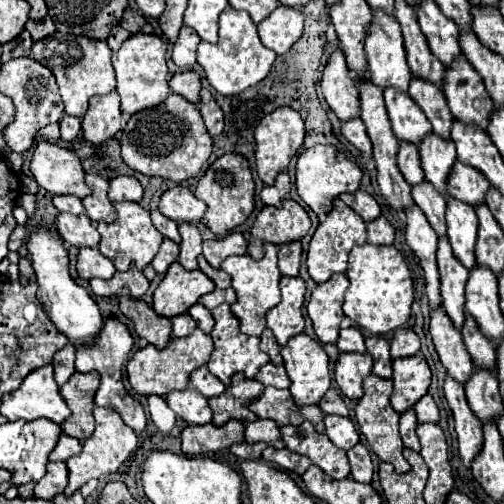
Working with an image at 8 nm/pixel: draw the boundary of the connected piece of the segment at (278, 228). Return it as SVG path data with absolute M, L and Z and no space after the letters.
M283 200L279 208L265 206L251 228L249 238L249 256L261 258L263 256L263 244L283 244L301 240L311 228L311 220L305 212L305 208L295 200Z

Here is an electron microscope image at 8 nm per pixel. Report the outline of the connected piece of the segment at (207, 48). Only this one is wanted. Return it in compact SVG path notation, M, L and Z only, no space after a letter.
M225 10L219 18L219 42L209 44L201 42L197 50L197 62L205 70L207 82L221 94L221 96L233 96L241 94L245 88L261 82L269 70L277 54L269 48L265 48L257 36L257 26L253 24L251 16L247 12L237 10Z

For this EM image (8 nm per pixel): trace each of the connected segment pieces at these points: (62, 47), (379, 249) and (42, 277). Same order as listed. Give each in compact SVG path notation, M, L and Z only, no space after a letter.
M55 32L33 44L31 58L35 58L37 62L49 62L45 66L49 66L49 70L57 78L61 98L65 104L65 112L69 116L83 118L87 112L89 98L115 90L115 70L111 64L111 50L109 50L107 42L103 42L103 40Z
M355 246L349 252L349 268L345 274L351 286L345 294L343 312L353 320L355 326L371 334L387 334L401 328L409 320L413 304L413 280L405 258L395 246Z
M39 228L37 232L33 232L29 236L27 250L29 250L29 260L37 272L37 282L39 282L37 298L41 302L43 310L47 312L47 316L51 318L51 322L55 324L55 328L61 334L65 334L69 338L69 342L75 346L95 344L99 340L101 330L103 330L101 328L103 316L99 312L97 302L91 298L91 294L71 278L69 258L67 258L67 252L63 248L61 238L49 230Z

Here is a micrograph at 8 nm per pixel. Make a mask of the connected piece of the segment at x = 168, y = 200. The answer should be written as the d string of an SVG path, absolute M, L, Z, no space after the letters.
M173 186L163 192L159 200L159 212L175 222L199 222L205 214L205 204L193 196L185 186Z

